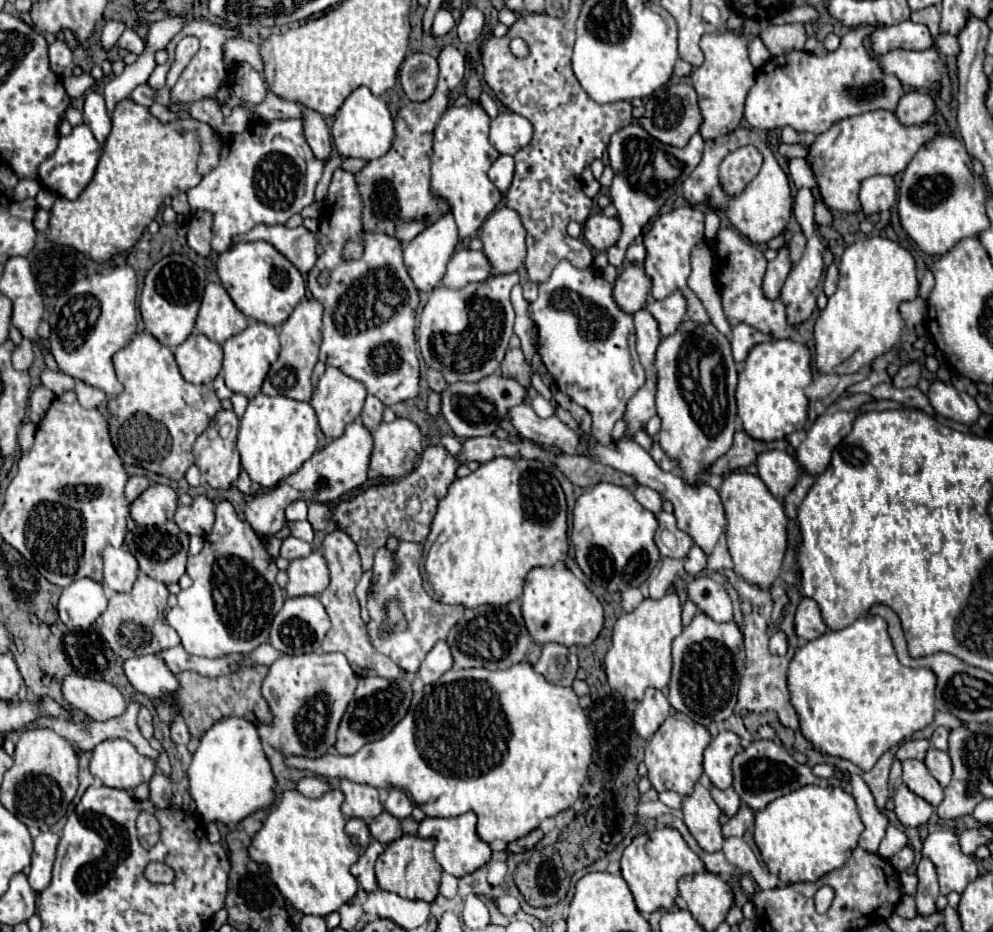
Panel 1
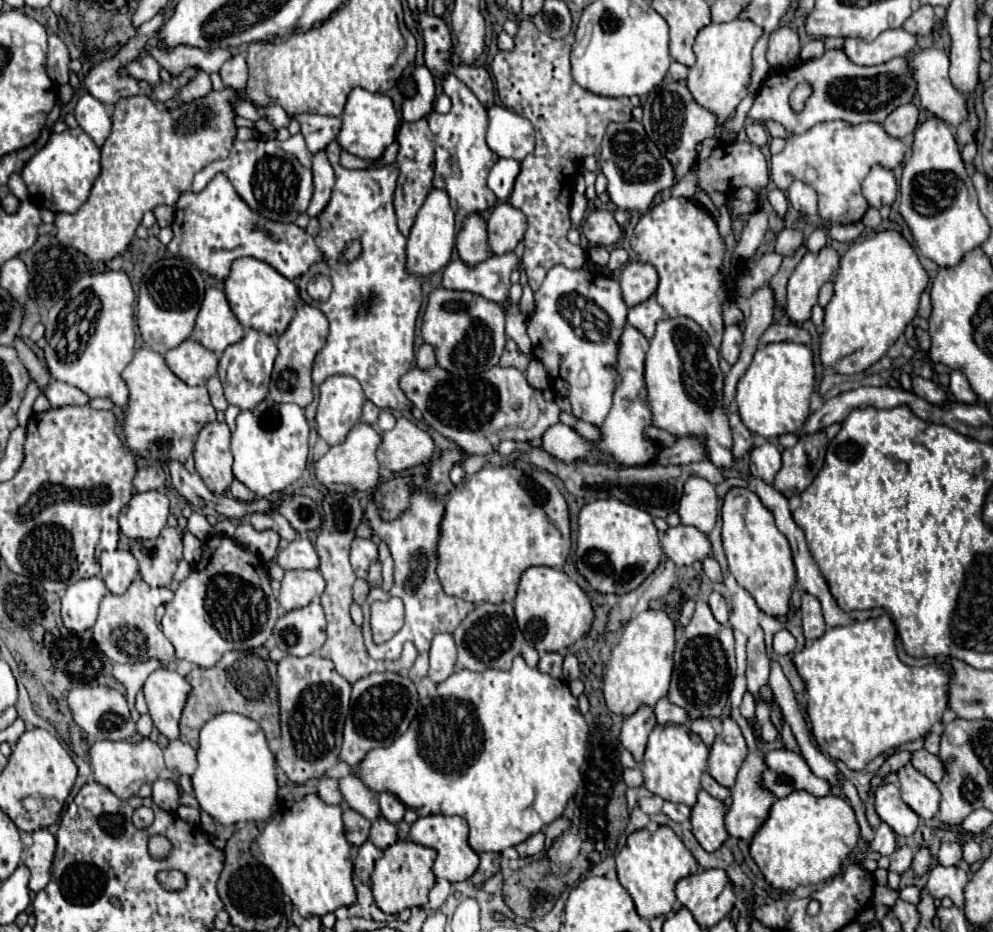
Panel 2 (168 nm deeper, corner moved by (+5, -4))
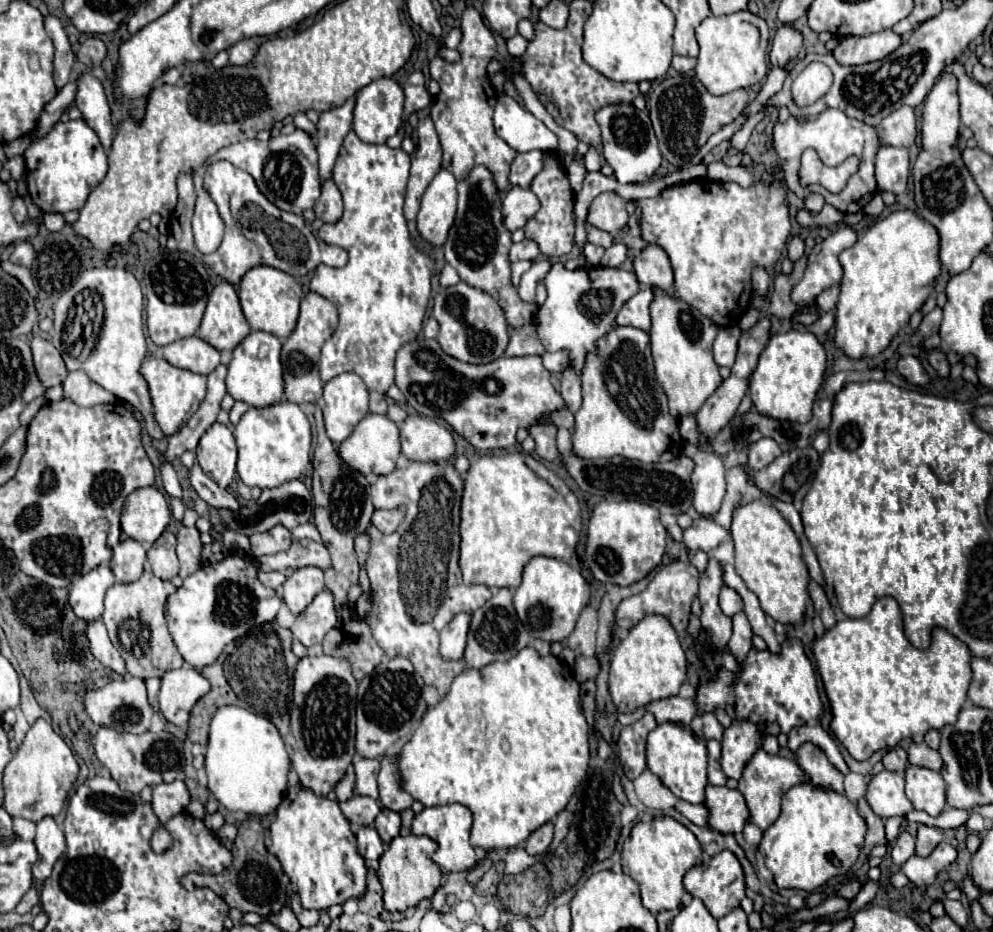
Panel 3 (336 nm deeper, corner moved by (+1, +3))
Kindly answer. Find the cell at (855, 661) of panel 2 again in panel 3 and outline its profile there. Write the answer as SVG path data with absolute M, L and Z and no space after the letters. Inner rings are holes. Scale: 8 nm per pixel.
M889 596L879 598L867 616L845 618L837 622L811 644L811 652L831 704L831 730L855 760L867 760L873 752L893 748L901 740L919 732L925 734L931 728L941 730L945 724L953 724L963 702L967 700L967 688L971 682L969 648L941 628L933 632L931 648L925 652L913 648L903 634L901 610Z

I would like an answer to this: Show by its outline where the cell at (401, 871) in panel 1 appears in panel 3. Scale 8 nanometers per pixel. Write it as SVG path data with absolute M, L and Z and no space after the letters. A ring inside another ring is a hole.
M415 834L397 836L389 844L387 852L379 860L379 870L377 870L377 878L383 886L385 910L403 912L407 908L417 906L419 900L431 898L435 894L435 890L439 888L439 882L441 882L441 870L431 858L435 850L437 850L435 840L429 840L427 836L415 836Z

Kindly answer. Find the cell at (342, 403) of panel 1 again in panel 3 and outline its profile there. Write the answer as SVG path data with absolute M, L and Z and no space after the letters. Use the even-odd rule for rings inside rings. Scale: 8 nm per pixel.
M345 372L323 388L323 416L327 436L333 444L341 444L353 428L369 414L369 392L355 372Z

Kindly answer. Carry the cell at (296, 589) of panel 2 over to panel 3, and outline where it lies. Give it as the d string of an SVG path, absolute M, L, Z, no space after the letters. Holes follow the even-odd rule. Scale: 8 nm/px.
M311 566L297 568L283 584L283 602L297 616L309 606L309 602L321 590L325 590L325 580L323 580L321 568L311 568Z

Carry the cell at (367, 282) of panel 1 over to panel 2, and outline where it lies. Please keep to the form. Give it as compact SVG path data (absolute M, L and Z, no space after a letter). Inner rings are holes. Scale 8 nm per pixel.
M333 141L327 149L327 159L335 169L335 187L331 201L319 215L321 231L315 237L317 247L325 255L325 263L315 263L299 279L301 299L321 309L329 319L327 345L317 353L313 365L313 383L321 385L331 375L355 377L367 399L379 409L407 409L411 403L399 389L399 377L413 367L415 323L421 309L421 277L407 273L407 239L397 229L393 209L393 193L399 177L395 163L373 169L345 169L339 165L341 147ZM361 241L361 255L353 261L343 261L341 255L347 243ZM313 275L325 275L333 283L331 297L325 303L313 301L305 287Z

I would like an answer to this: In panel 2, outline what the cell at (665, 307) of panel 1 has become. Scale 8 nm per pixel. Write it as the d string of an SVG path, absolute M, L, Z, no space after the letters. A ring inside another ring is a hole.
M649 297L647 301L643 301L643 303L635 305L635 307L629 307L627 323L631 327L635 327L637 331L641 331L647 339L651 339L657 321L661 321L663 317L665 317L663 307L655 301L655 297Z

